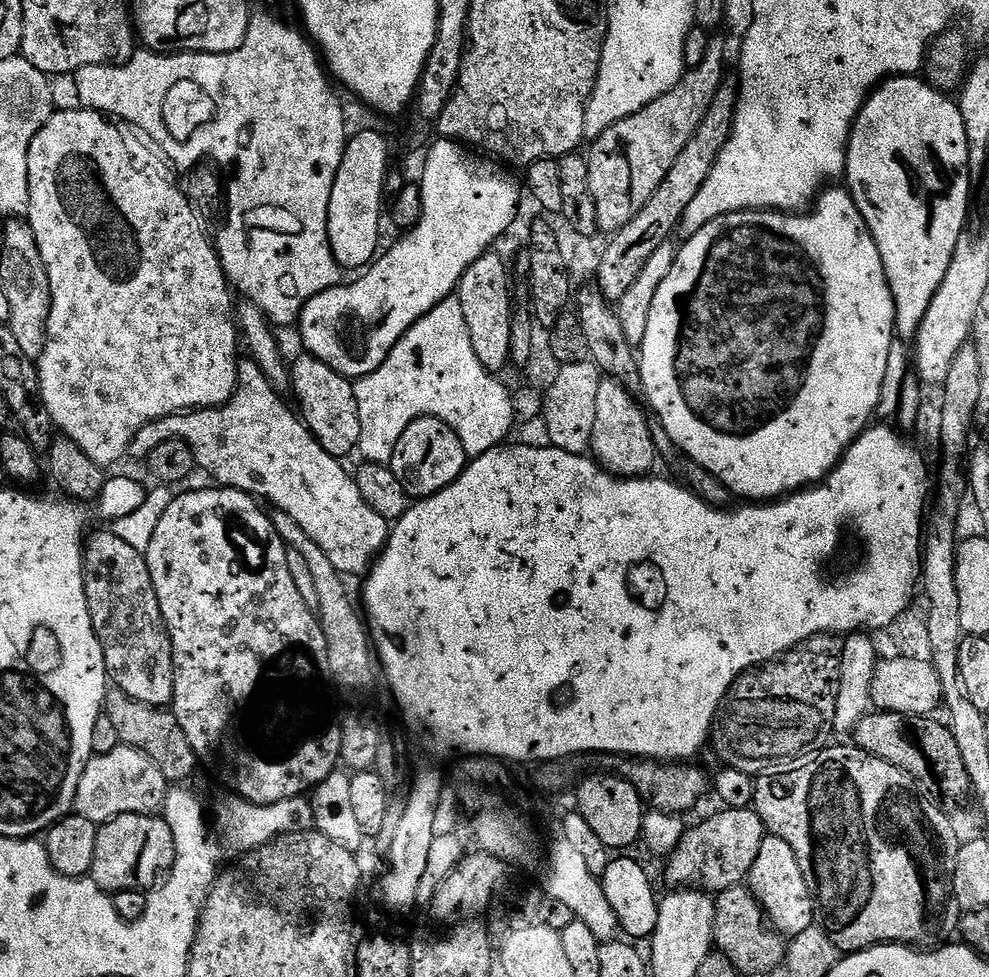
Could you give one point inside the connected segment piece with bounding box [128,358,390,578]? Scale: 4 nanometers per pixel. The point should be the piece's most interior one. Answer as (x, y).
(253, 442)

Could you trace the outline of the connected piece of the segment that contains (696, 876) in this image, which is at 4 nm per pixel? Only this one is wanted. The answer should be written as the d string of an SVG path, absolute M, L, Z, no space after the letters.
M725 807L724 812L716 812L709 820L696 824L685 831L677 848L667 857L668 865L664 868L664 880L669 889L700 889L704 893L719 894L731 888L741 887L747 881L750 870L758 858L758 850L762 850L762 842L766 835L766 829L762 818L755 807L730 808Z

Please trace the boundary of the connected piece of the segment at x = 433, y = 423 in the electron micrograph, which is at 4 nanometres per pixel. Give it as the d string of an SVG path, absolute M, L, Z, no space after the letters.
M423 416L410 426L398 438L398 446L394 446L391 470L408 491L409 497L423 498L433 496L438 490L450 486L464 472L464 466L470 457L465 454L458 434L446 422L433 416Z

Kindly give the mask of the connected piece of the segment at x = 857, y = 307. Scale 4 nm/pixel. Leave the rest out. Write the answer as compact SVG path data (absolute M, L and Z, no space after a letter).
M832 186L815 201L814 207L811 210L805 211L803 214L778 212L775 210L731 212L725 216L719 216L717 220L710 222L706 226L702 226L702 230L698 230L698 234L687 237L683 243L684 245L682 243L679 245L676 261L670 270L670 274L666 274L666 282L662 282L662 286L658 286L658 295L654 297L654 307L650 310L650 322L646 325L646 338L638 346L640 377L642 378L642 396L646 404L646 399L648 399L649 405L647 404L647 407L649 409L652 407L651 411L662 422L666 434L670 434L672 443L676 445L677 449L681 453L685 452L688 455L687 459L691 463L710 470L710 474L714 474L714 478L718 478L729 488L733 497L740 499L741 496L744 499L741 501L772 502L777 498L783 498L813 484L821 483L827 477L828 473L840 463L840 459L844 457L850 445L869 427L870 421L873 419L876 407L878 406L878 394L882 394L882 378L886 378L886 362L890 362L890 350L894 347L894 337L896 336L894 298L890 294L890 286L886 282L886 270L882 266L882 254L878 254L878 246L874 242L874 238L870 234L866 222L860 216L860 211L854 202L854 198L848 192L847 187Z

